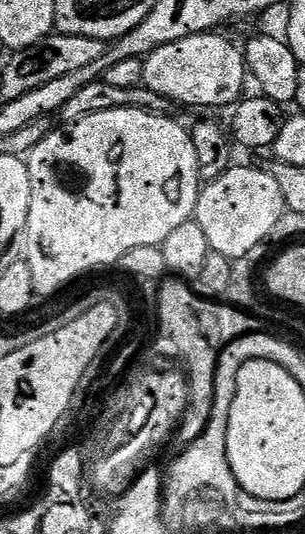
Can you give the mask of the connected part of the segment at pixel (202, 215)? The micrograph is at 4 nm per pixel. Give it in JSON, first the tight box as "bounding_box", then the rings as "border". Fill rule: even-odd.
{"bounding_box":[194,164,285,260],"border":[[[236,164],[201,189],[194,220],[202,228],[211,253],[235,260],[259,251],[259,246],[271,239],[274,224],[285,212],[282,188],[271,172]]]}

